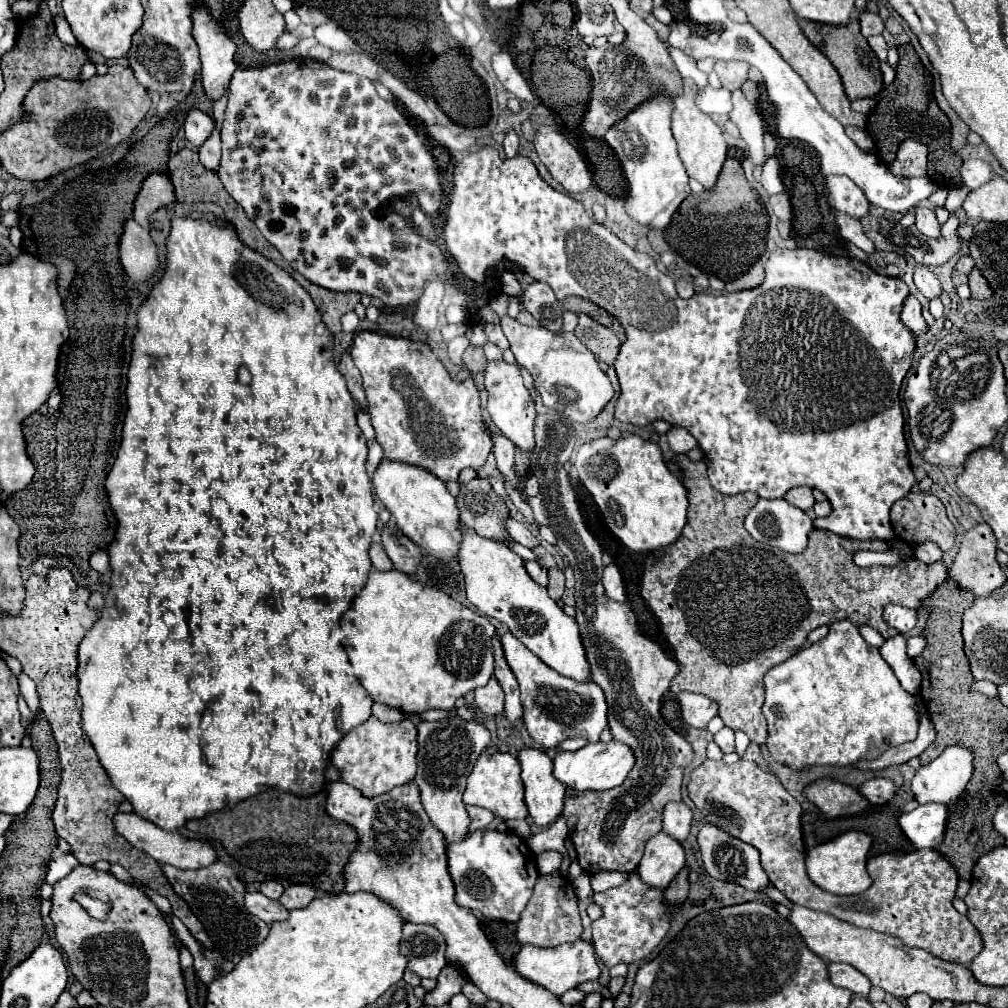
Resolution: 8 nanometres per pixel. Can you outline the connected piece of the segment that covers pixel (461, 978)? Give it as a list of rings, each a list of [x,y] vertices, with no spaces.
[[[445,965],[441,975],[437,977],[437,987],[425,995],[423,1003],[439,1007],[439,1005],[449,1003],[449,999],[453,995],[461,993],[461,989],[467,983],[467,979],[465,979],[465,975],[459,969],[461,969],[459,965]]]

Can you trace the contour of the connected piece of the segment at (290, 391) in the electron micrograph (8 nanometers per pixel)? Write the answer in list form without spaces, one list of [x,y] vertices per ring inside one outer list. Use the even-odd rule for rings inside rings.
[[[175,219],[171,223],[171,235],[167,239],[167,269],[165,275],[161,277],[161,283],[155,285],[147,297],[147,301],[141,305],[137,311],[137,335],[133,339],[133,355],[131,355],[131,365],[127,373],[127,417],[123,425],[123,441],[117,453],[117,459],[113,463],[113,469],[107,475],[105,487],[107,495],[111,501],[111,507],[117,517],[117,533],[113,543],[109,545],[109,557],[111,557],[111,587],[109,593],[105,595],[105,605],[99,611],[99,619],[91,627],[89,633],[85,633],[83,641],[79,643],[79,667],[77,667],[77,677],[79,677],[79,695],[83,701],[83,711],[81,711],[81,727],[85,735],[89,737],[103,769],[107,771],[111,785],[125,795],[125,799],[133,805],[133,813],[139,817],[145,817],[147,821],[155,823],[157,827],[165,831],[177,831],[181,829],[187,821],[191,819],[203,819],[207,815],[225,811],[241,803],[243,799],[251,799],[267,789],[285,789],[295,795],[313,795],[317,791],[325,789],[325,769],[331,763],[331,753],[335,745],[357,725],[365,723],[371,717],[371,705],[373,699],[369,693],[363,689],[359,679],[353,673],[353,667],[349,663],[347,651],[343,647],[343,631],[339,625],[341,613],[351,605],[353,597],[365,587],[367,575],[371,569],[369,561],[369,547],[371,547],[371,537],[375,533],[375,523],[377,523],[377,511],[373,507],[373,495],[371,495],[371,479],[365,473],[365,457],[367,457],[367,439],[361,433],[361,429],[355,423],[355,401],[349,395],[345,387],[343,375],[337,371],[333,363],[333,337],[329,331],[323,335],[315,333],[315,327],[321,323],[319,311],[315,303],[309,299],[309,293],[281,267],[273,265],[259,253],[247,249],[235,235],[233,229],[227,227],[213,227],[207,221],[201,219]],[[239,367],[247,367],[251,373],[251,383],[243,385],[237,379]]]

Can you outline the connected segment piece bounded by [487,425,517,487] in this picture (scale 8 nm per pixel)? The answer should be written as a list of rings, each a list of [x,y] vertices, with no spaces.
[[[487,425],[487,429],[489,429],[491,443],[493,443],[493,455],[497,459],[497,469],[517,487],[517,479],[513,475],[513,463],[515,463],[515,447],[513,447],[513,443],[509,443],[509,439],[505,439],[493,427]]]

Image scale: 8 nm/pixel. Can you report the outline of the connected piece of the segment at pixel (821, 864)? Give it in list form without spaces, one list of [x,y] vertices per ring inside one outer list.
[[[847,831],[847,833],[831,839],[831,841],[825,841],[825,843],[807,851],[807,859],[805,859],[807,875],[819,889],[833,893],[833,895],[863,893],[871,885],[871,879],[865,871],[869,849],[871,849],[871,837],[867,833]]]

